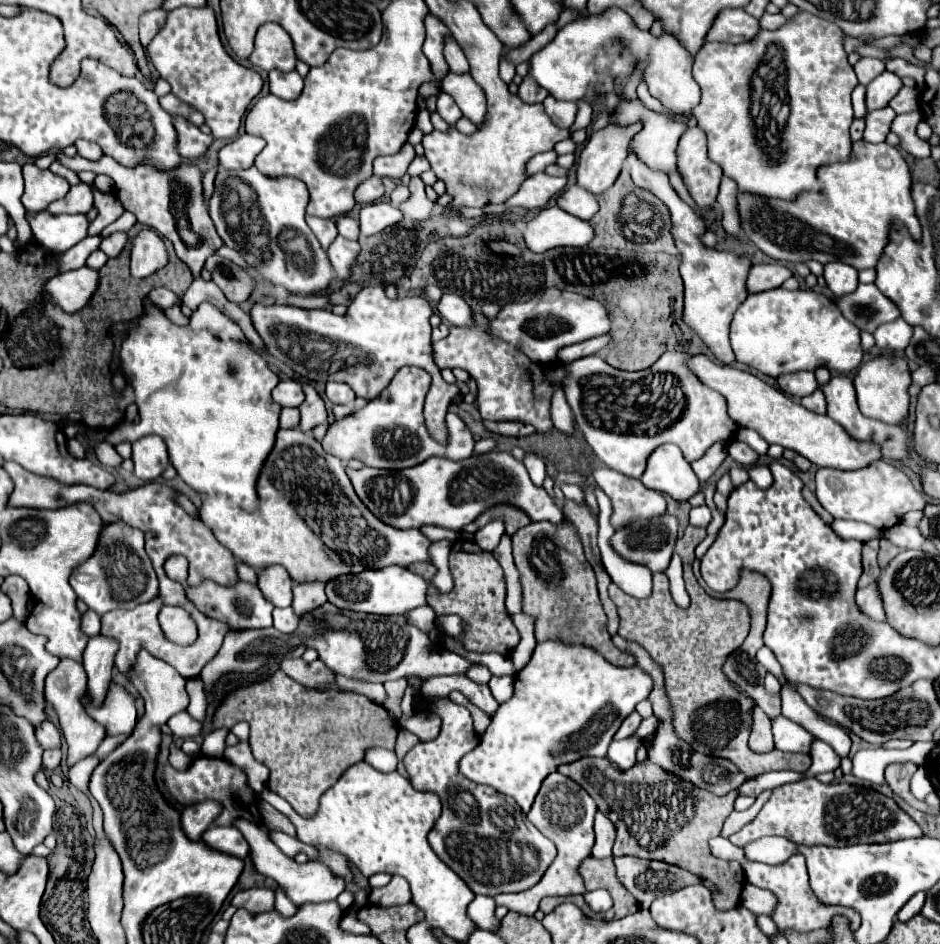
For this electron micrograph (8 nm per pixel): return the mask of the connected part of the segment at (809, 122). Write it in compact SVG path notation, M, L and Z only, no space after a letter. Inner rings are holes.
M802 11L794 19L790 19L784 27L776 31L762 31L752 41L740 45L706 43L700 49L694 63L694 79L700 85L702 97L700 105L694 109L692 115L698 119L698 125L704 129L708 137L708 157L722 167L724 175L728 175L738 183L742 193L794 201L798 193L820 189L816 177L818 167L840 163L850 157L852 141L848 129L854 119L850 93L858 85L858 79L852 65L846 59L846 51L842 49L842 35L844 33L842 29L838 29L838 25ZM760 63L778 63L778 67L782 67L784 71L786 83L784 81L774 83L774 69L758 69ZM784 109L790 109L788 121L784 119L786 113ZM782 125L786 127L784 133L780 133Z

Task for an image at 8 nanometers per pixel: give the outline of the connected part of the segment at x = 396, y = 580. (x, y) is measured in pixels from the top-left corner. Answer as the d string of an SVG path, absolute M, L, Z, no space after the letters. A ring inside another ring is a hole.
M396 565L376 571L362 571L356 575L342 575L326 581L326 595L330 603L338 605L340 609L354 609L360 613L374 613L374 615L404 615L414 607L426 605L424 601L426 589L428 581Z

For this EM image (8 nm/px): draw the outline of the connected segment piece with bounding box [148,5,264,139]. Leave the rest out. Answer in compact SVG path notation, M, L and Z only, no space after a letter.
M208 5L206 7L178 7L174 11L170 11L166 25L158 31L158 35L148 45L148 57L152 59L160 77L172 85L172 93L204 115L204 123L210 127L214 139L234 139L238 135L242 117L244 117L250 101L262 91L262 85L264 85L264 81L256 69L236 63L226 53L226 49L218 37L216 15L214 15L212 7L208 7Z

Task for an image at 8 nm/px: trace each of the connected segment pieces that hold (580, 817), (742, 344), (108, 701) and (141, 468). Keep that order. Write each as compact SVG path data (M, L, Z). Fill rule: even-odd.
M550 773L542 789L538 791L538 797L528 811L528 819L532 825L536 825L558 849L558 857L550 865L550 869L544 873L544 877L530 889L520 893L508 893L508 895L496 895L496 905L506 905L510 911L522 913L522 915L534 915L538 911L538 903L548 895L584 895L586 887L582 881L582 875L578 873L578 865L590 855L594 847L594 815L596 815L596 803L592 797L570 777L564 777L562 773Z
M778 287L748 295L734 313L730 343L736 353L736 361L746 363L774 379L778 375L798 371L816 371L818 367L826 367L838 375L852 375L864 357L860 331L842 317L834 301L810 289L786 291Z
M110 683L108 695L100 709L88 709L88 715L106 729L106 737L130 735L136 725L134 697L120 685Z
M148 435L132 443L132 461L136 477L144 481L158 479L170 465L166 443L158 435Z

